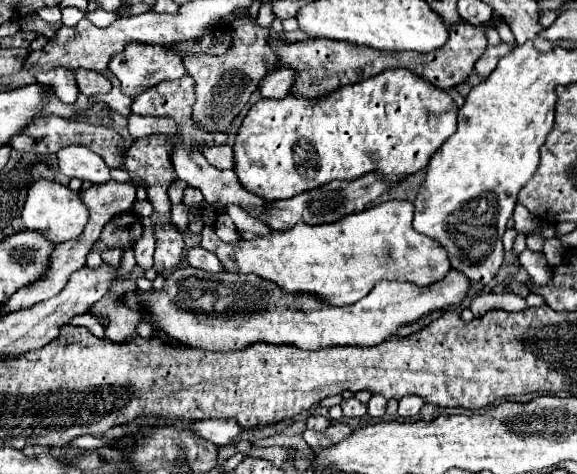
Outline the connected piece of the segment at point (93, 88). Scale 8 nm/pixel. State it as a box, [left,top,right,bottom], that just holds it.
[74,69,112,95]

